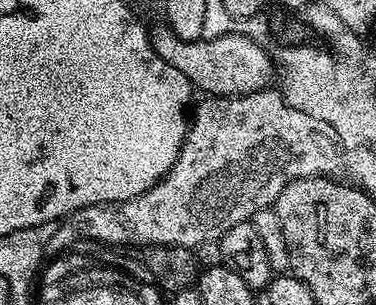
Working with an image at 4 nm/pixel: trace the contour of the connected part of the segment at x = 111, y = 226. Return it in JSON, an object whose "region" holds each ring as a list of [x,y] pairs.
{"region":[[[278,90],[254,91],[248,95],[217,95],[204,98],[202,101],[204,103],[199,108],[197,108],[198,106],[194,108],[193,122],[188,126],[187,137],[183,140],[183,146],[179,148],[179,155],[175,158],[175,164],[172,165],[170,171],[158,183],[154,183],[148,191],[141,193],[137,198],[127,199],[124,203],[98,203],[97,205],[89,205],[88,207],[77,209],[55,227],[55,232],[51,238],[50,250],[52,252],[63,251],[66,247],[71,247],[74,243],[81,242],[82,239],[92,239],[95,243],[108,243],[111,247],[131,246],[135,247],[134,249],[142,249],[145,247],[169,245],[170,247],[196,249],[202,242],[213,242],[220,239],[225,232],[233,229],[233,225],[254,220],[258,211],[275,204],[281,189],[285,189],[285,185],[289,185],[298,179],[313,177],[314,175],[331,177],[336,174],[334,171],[339,167],[341,144],[335,137],[335,130],[325,121],[321,121],[317,117],[309,117],[309,113],[301,113],[297,109],[293,109]]]}

